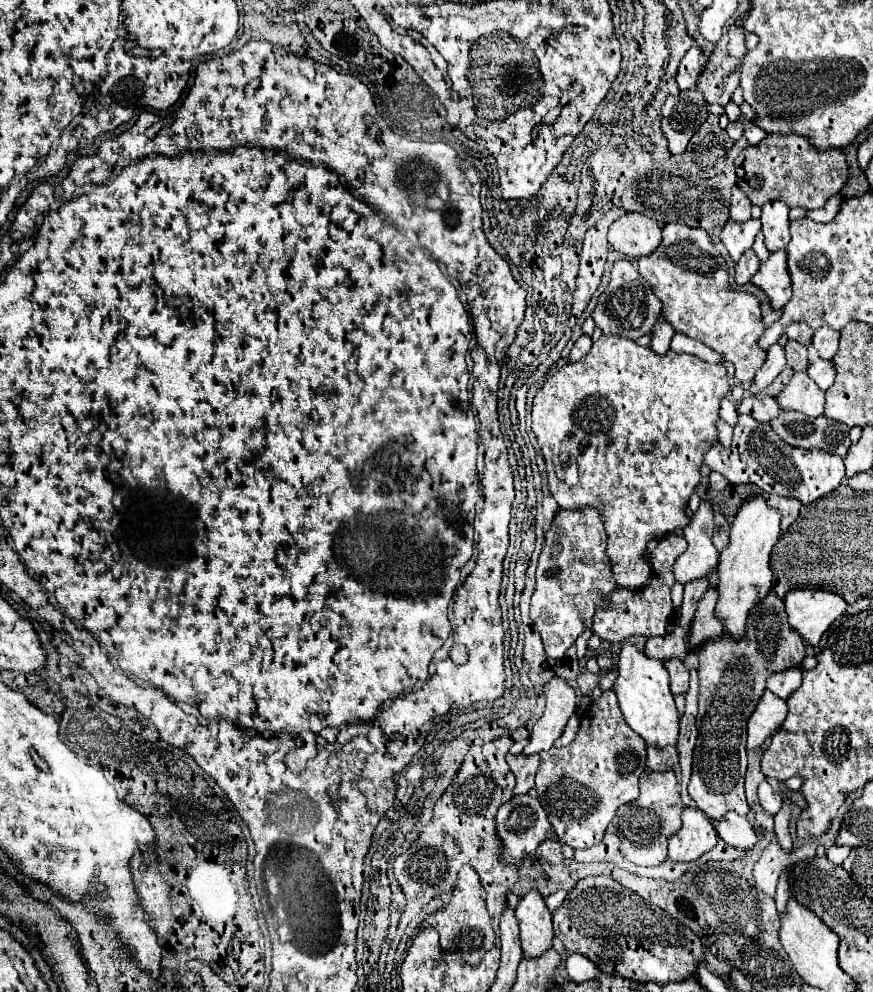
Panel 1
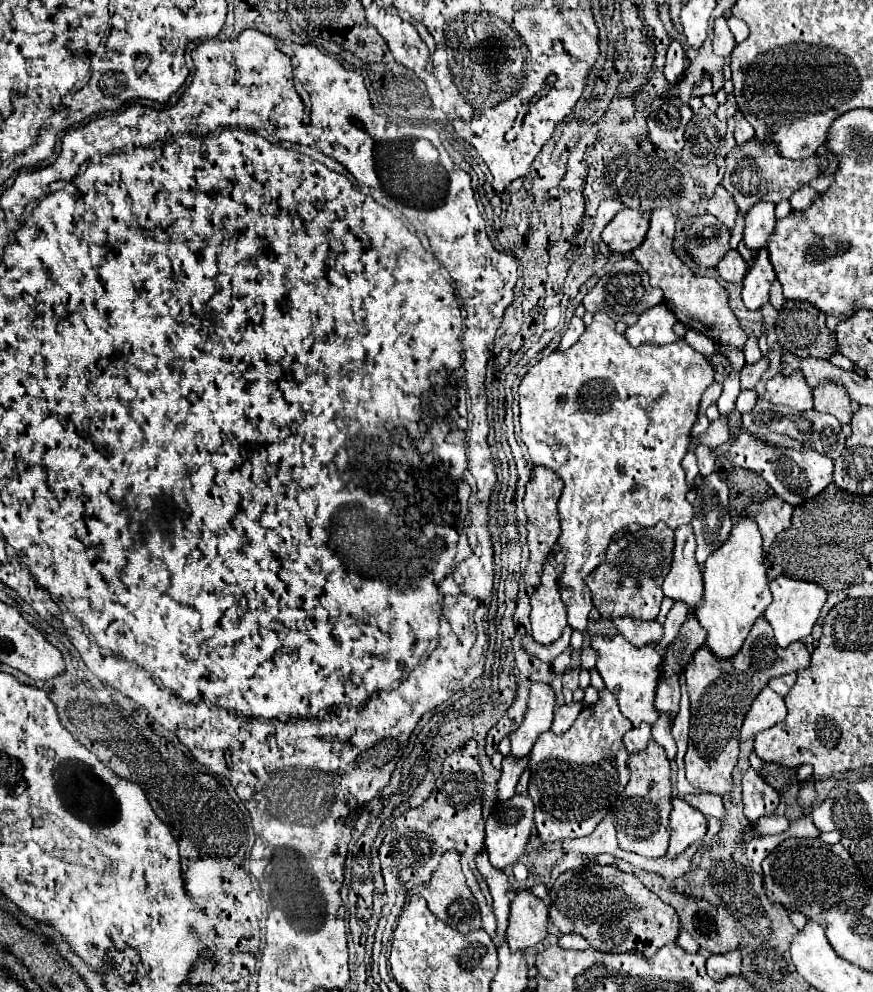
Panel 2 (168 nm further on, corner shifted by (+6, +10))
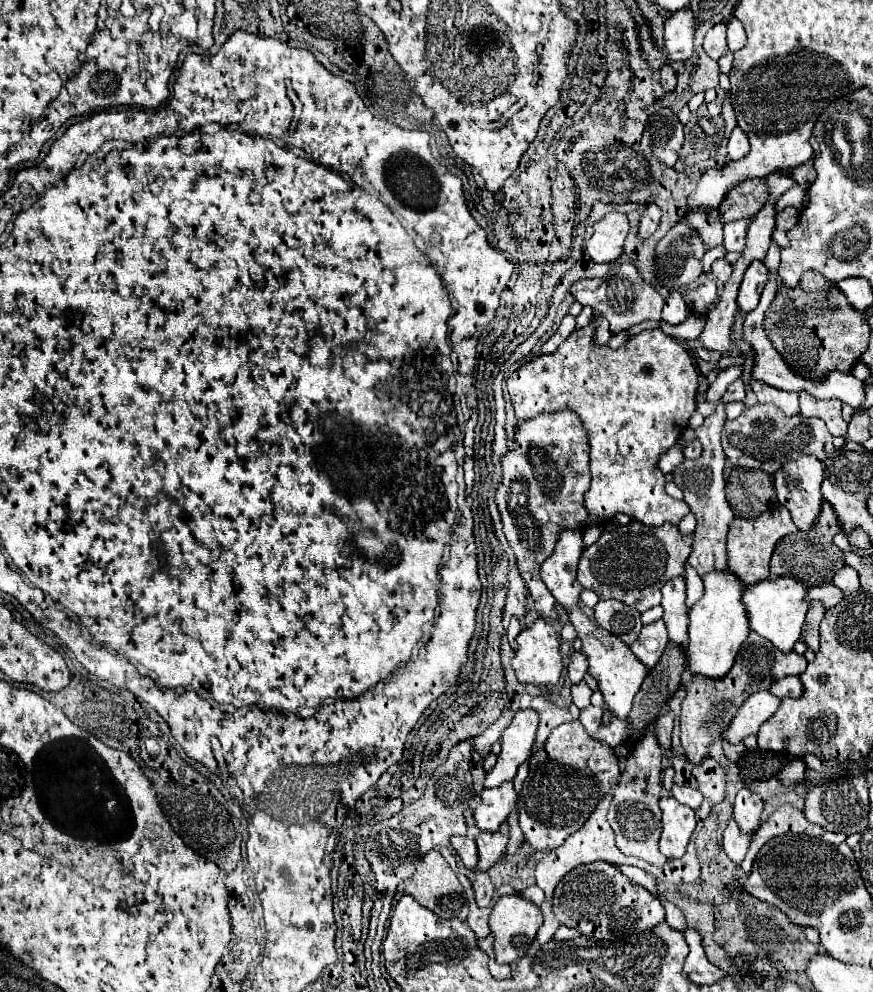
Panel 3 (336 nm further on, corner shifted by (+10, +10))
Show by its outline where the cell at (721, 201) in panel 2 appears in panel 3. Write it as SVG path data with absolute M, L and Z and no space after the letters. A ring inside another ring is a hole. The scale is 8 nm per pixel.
M693 211L693 213L687 213L685 223L691 225L699 233L699 237L701 237L703 245L707 247L707 251L723 243L723 225L719 223L719 211L711 211L711 213Z

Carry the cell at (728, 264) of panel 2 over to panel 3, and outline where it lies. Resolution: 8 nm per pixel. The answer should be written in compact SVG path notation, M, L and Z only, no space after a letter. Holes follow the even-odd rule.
M725 257L717 259L717 261L711 265L711 273L713 273L713 277L715 277L719 283L725 283L725 281L731 277L731 265L729 265L729 261L727 261Z

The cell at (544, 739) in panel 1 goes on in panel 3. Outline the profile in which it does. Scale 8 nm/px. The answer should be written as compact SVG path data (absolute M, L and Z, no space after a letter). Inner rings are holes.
M531 709L519 711L513 717L511 725L503 731L501 753L497 755L497 763L493 769L487 771L487 777L483 783L485 789L499 787L505 781L513 781L519 765L527 761L527 757L533 751L537 723L539 723L539 717Z

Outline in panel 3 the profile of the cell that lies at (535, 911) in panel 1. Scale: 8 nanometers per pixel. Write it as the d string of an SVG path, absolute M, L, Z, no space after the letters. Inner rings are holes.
M507 895L501 897L491 915L489 915L489 929L493 935L493 951L495 951L495 959L497 963L513 963L515 959L521 959L527 955L531 941L535 939L537 929L543 923L543 913L537 905L533 905L531 901L523 899L521 895Z

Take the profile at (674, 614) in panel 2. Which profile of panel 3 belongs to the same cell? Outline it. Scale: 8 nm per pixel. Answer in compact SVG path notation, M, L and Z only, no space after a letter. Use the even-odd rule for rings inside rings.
M655 621L655 623L643 627L637 641L633 641L633 645L629 645L629 647L631 647L633 655L639 661L643 661L643 665L647 669L653 669L659 663L665 645L667 645L667 629L661 621Z

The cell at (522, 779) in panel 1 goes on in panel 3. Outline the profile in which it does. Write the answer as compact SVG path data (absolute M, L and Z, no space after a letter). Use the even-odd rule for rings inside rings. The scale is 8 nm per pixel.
M505 783L497 789L485 789L481 793L481 805L473 809L475 825L481 831L495 833L513 811L515 801L517 801L517 795L513 789L513 783Z

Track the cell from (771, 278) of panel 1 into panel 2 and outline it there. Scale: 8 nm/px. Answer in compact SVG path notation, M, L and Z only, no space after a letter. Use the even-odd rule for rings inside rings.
M759 249L747 275L743 277L743 303L747 309L761 309L769 301L769 287L777 279L767 249Z

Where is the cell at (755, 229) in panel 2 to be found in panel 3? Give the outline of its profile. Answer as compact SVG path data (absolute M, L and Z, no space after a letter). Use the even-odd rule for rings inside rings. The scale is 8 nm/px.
M741 219L741 221L733 221L733 223L727 223L723 227L723 247L725 251L743 251L745 249L745 233L747 233L747 227L749 227L749 219Z

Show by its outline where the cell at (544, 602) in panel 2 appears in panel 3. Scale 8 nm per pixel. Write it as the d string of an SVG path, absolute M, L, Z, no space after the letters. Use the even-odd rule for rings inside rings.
M541 617L533 623L533 627L519 633L517 649L511 659L511 667L521 683L529 683L529 685L537 685L537 687L551 687L551 685L559 683L563 661L561 661L561 653L559 653L557 631L551 621Z

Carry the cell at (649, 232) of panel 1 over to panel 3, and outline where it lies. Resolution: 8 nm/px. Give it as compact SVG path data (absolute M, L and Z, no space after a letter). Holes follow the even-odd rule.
M607 213L587 239L585 251L593 263L613 263L623 253L623 241L629 233L629 221L623 213Z

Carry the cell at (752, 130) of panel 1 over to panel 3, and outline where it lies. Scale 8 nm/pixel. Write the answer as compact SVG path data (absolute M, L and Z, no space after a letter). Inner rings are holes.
M735 127L735 131L729 137L729 157L731 159L741 159L749 153L749 141L747 135L741 131L741 127Z

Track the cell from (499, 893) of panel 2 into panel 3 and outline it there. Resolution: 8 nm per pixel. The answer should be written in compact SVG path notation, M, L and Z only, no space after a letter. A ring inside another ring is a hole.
M453 835L451 837L451 847L457 851L457 855L461 857L463 865L467 869L473 869L475 871L475 865L477 865L477 845L473 839L465 837L465 835Z

